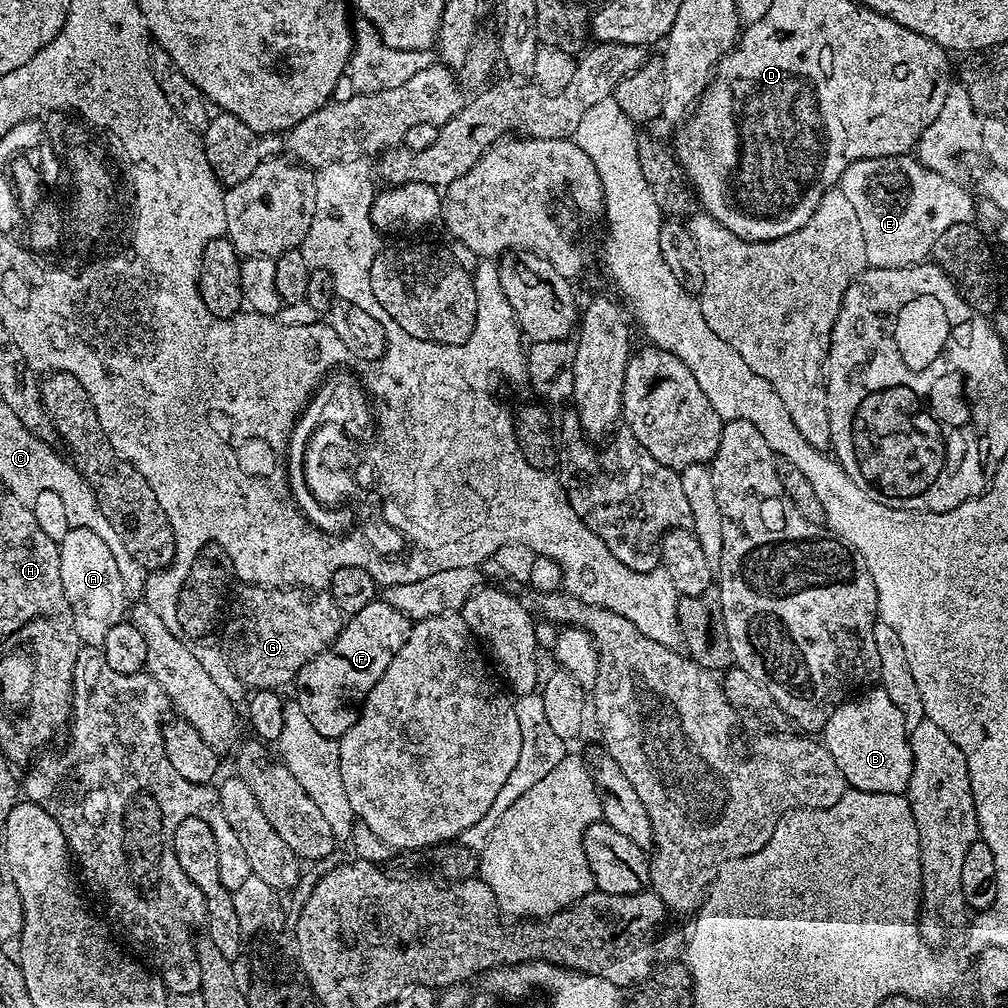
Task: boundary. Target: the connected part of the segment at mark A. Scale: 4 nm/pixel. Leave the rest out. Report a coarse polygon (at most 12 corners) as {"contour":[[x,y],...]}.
{"contour":[[59,537],[62,590],[81,645],[100,648],[126,616],[102,538]]}

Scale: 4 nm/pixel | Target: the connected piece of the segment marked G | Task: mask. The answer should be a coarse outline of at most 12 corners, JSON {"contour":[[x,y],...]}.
{"contour":[[252,586],[223,625],[252,690],[280,690],[346,617],[331,591]]}

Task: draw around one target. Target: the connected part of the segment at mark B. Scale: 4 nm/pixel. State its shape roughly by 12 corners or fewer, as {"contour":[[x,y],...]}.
{"contour":[[872,686],[822,743],[849,789],[905,795],[910,730]]}

